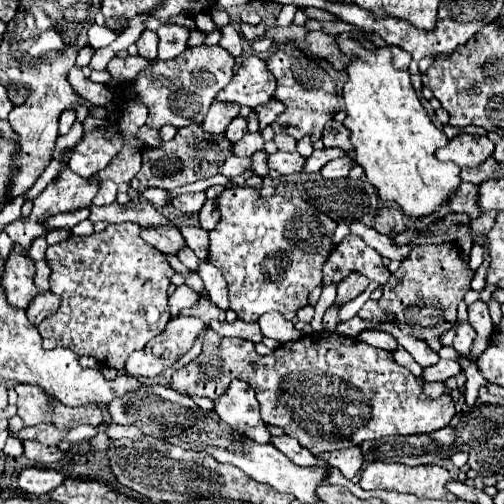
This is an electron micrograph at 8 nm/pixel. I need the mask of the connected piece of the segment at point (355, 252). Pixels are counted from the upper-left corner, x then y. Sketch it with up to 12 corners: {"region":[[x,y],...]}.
{"region":[[355,235],[331,251],[323,285],[351,273],[379,287],[391,279],[381,255]]}

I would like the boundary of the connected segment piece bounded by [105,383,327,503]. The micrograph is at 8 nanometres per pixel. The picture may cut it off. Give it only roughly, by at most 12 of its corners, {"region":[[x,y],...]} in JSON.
{"region":[[167,385],[107,403],[113,423],[207,451],[251,479],[315,503],[325,467],[231,431]]}

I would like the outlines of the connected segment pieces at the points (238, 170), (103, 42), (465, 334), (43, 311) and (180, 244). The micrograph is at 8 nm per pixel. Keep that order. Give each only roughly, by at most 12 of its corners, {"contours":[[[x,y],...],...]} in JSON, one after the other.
{"contours":[[[229,157],[219,163],[219,173],[239,177],[251,171],[251,159]],[[94,22],[88,42],[94,49],[110,45],[114,30]],[[469,323],[455,325],[453,347],[461,355],[469,355],[475,331]],[[51,291],[35,295],[27,319],[39,325],[59,309],[59,297]],[[175,227],[143,229],[141,237],[165,255],[187,247]]]}

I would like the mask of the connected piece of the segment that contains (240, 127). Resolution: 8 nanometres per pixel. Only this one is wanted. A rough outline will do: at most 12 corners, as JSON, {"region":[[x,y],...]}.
{"region":[[237,115],[231,121],[227,139],[237,143],[247,133],[247,117]]}

